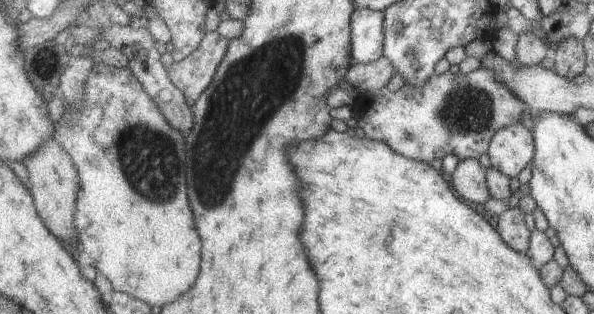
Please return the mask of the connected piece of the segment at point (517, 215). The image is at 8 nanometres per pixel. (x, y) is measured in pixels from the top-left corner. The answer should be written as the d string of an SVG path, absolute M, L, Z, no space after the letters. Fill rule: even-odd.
M518 207L497 215L497 232L511 250L527 255L530 232L525 226L524 214Z

